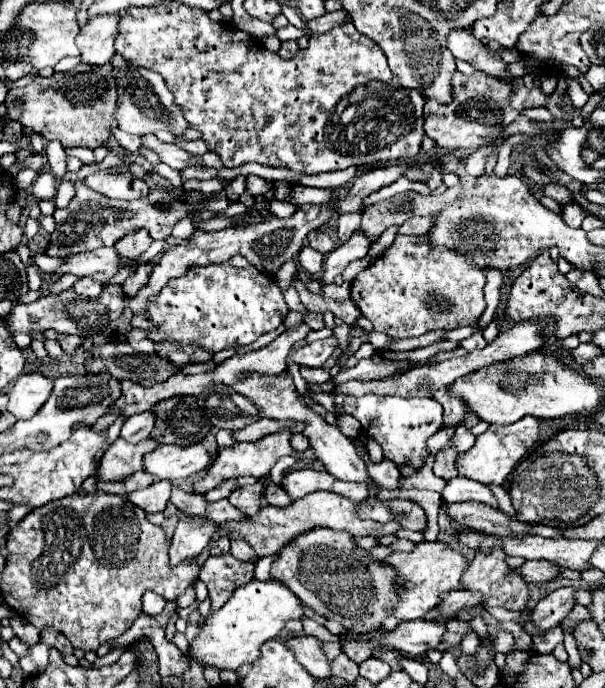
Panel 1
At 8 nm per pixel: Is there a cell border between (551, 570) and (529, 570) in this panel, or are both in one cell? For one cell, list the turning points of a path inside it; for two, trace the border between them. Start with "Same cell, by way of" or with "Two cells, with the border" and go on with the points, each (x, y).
Same cell, by way of (540, 570)

